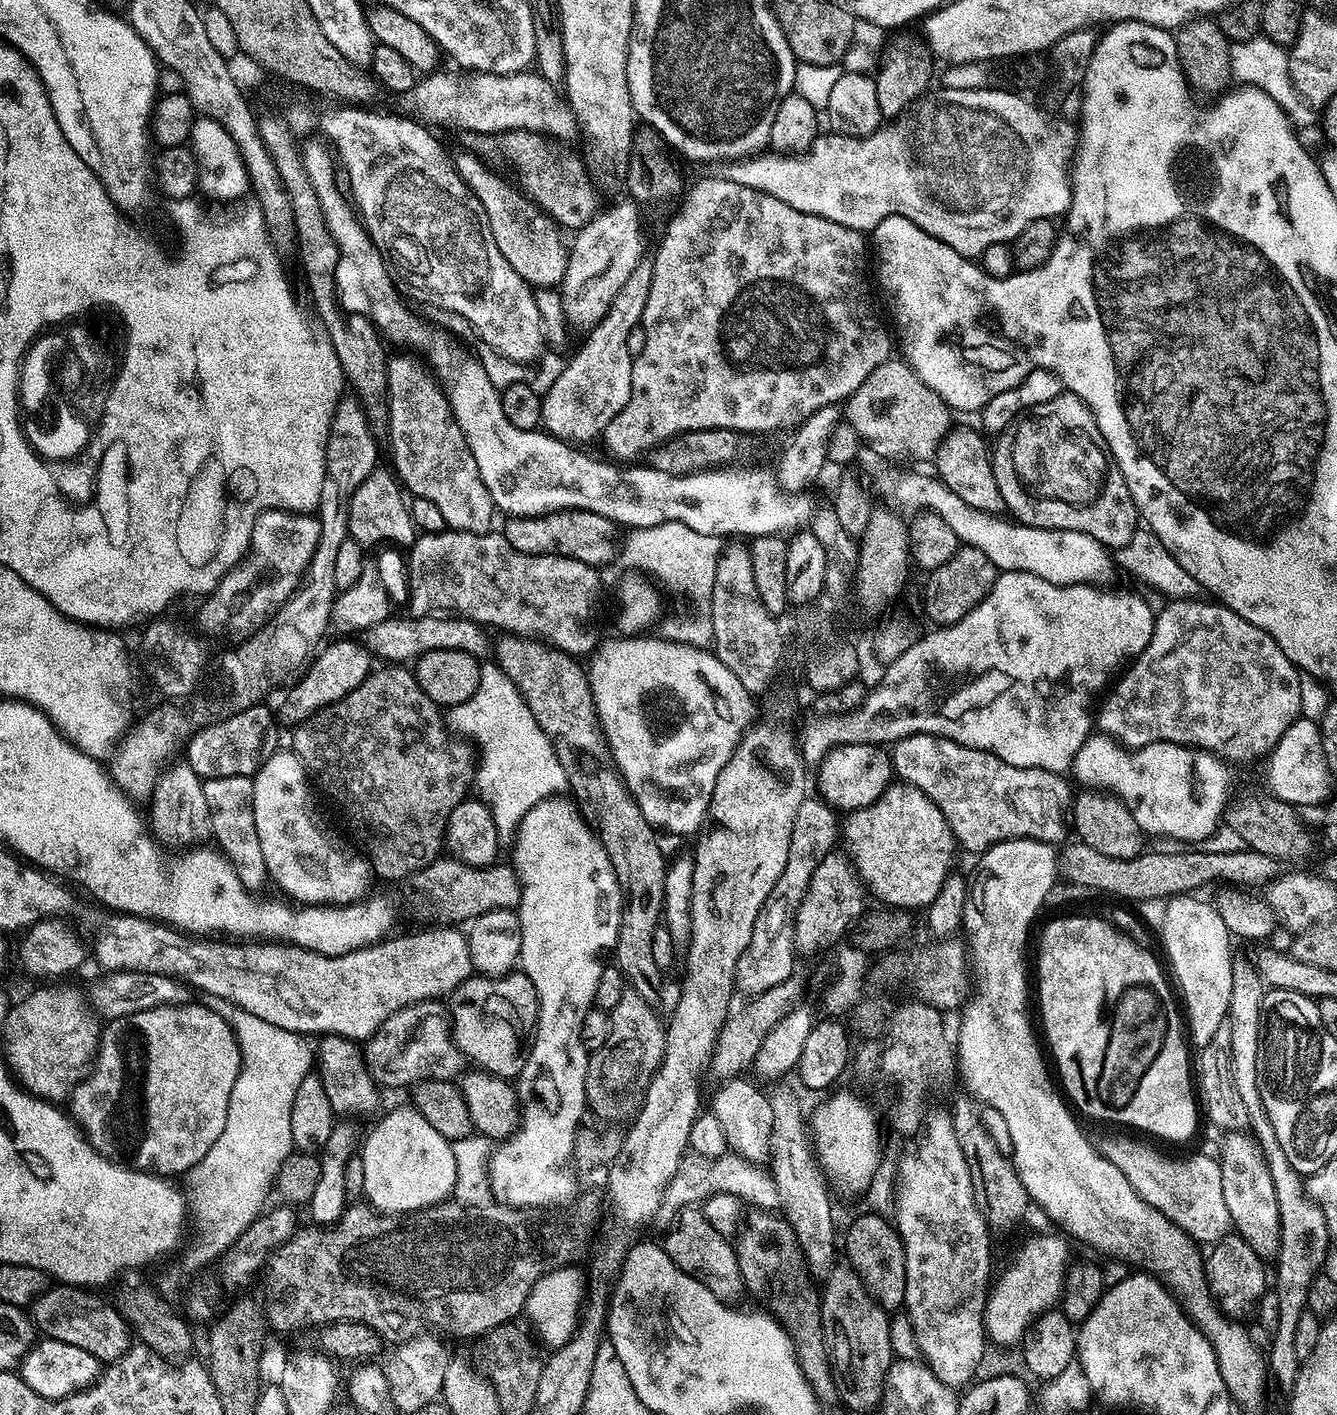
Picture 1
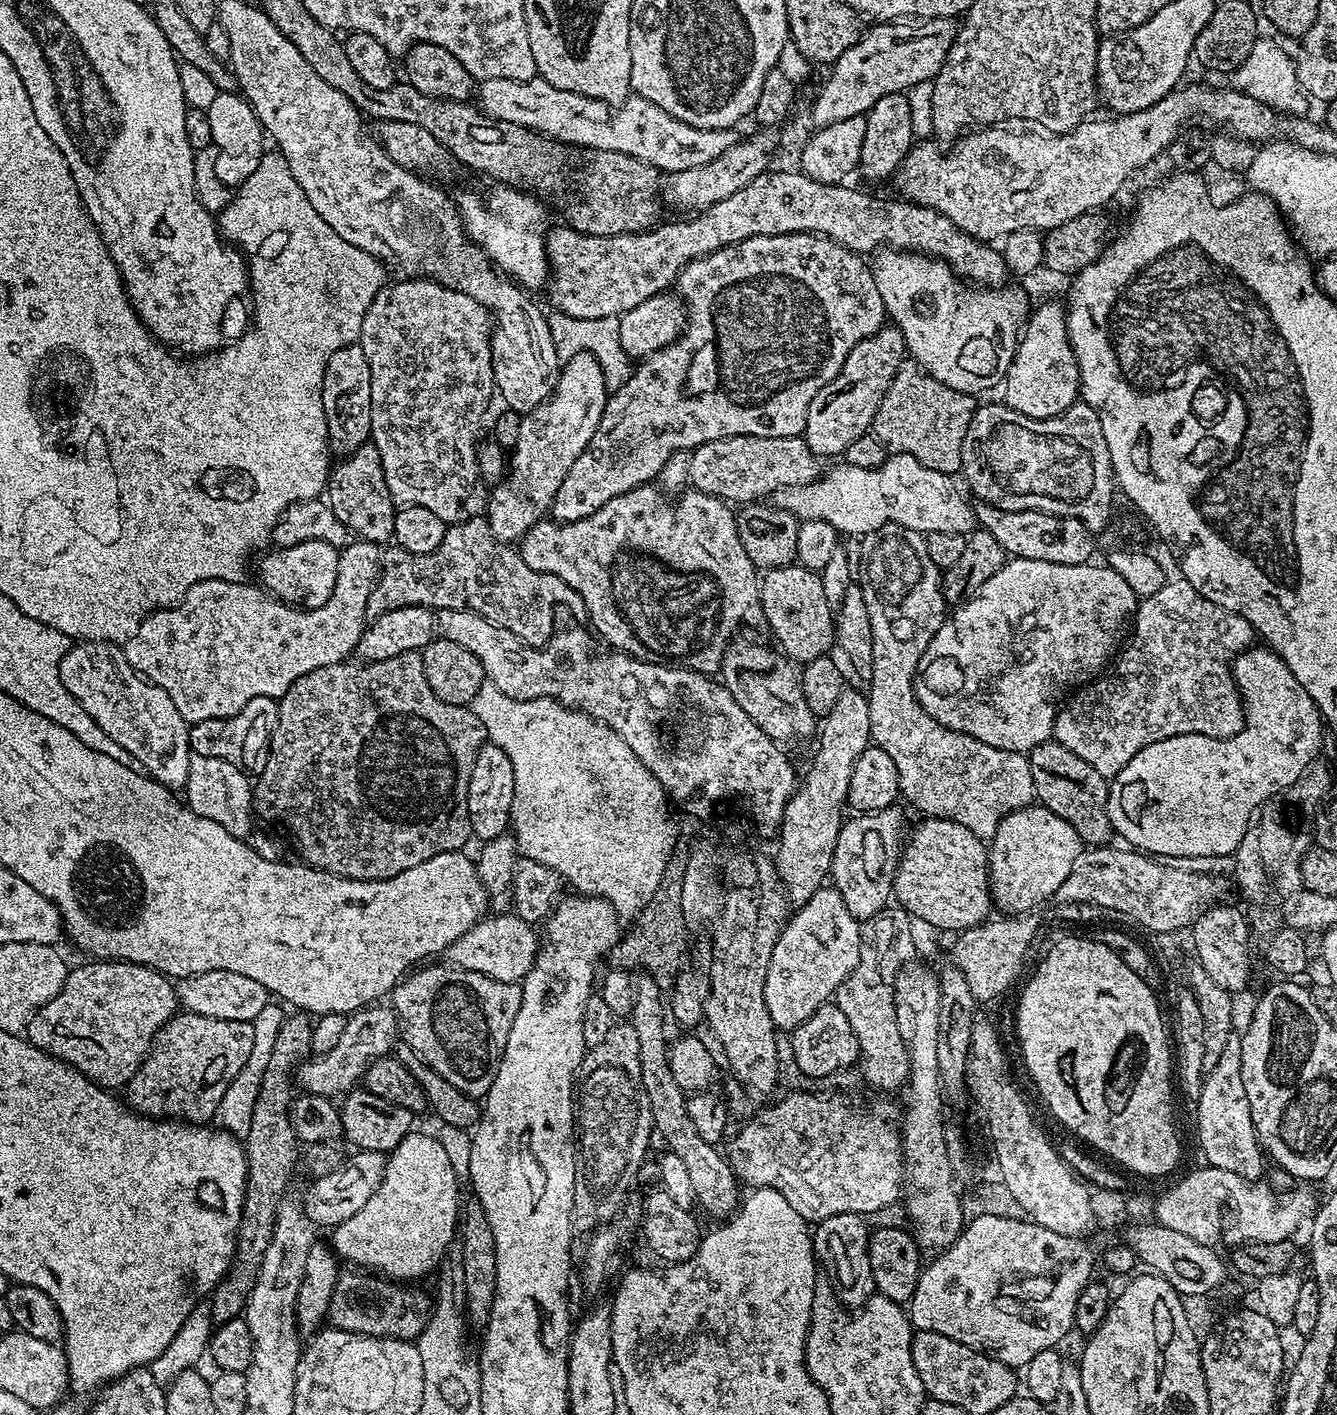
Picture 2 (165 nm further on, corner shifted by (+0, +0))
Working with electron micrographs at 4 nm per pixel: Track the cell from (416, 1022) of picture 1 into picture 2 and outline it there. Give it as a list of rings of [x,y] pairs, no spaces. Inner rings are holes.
[[[369,1006],[351,1013],[338,1043],[330,1051],[313,1055],[299,1065],[298,1084],[307,1095],[336,1098],[336,1095],[339,1097],[353,1091],[368,1071],[369,1063],[389,1055],[397,1047],[402,1032],[401,1021],[391,1007],[380,1007],[384,1006]]]

